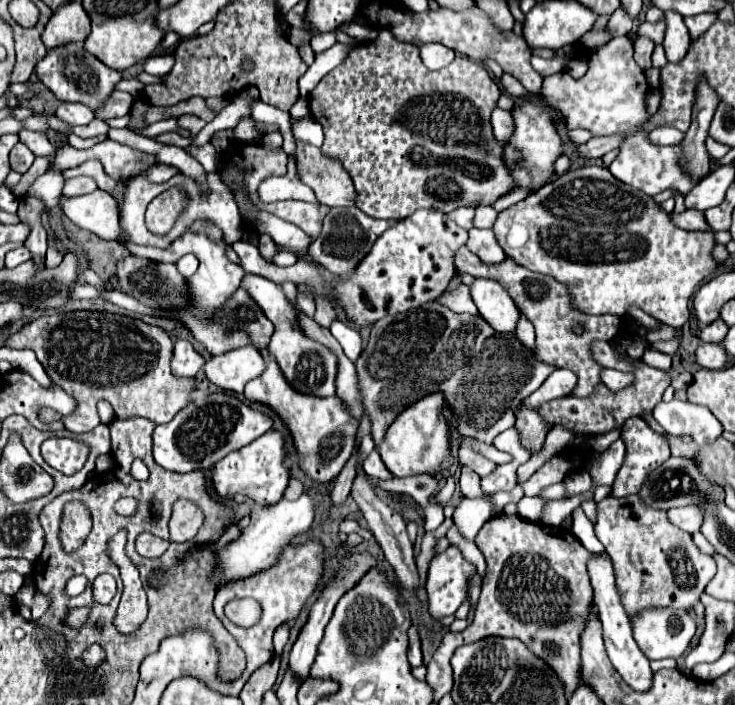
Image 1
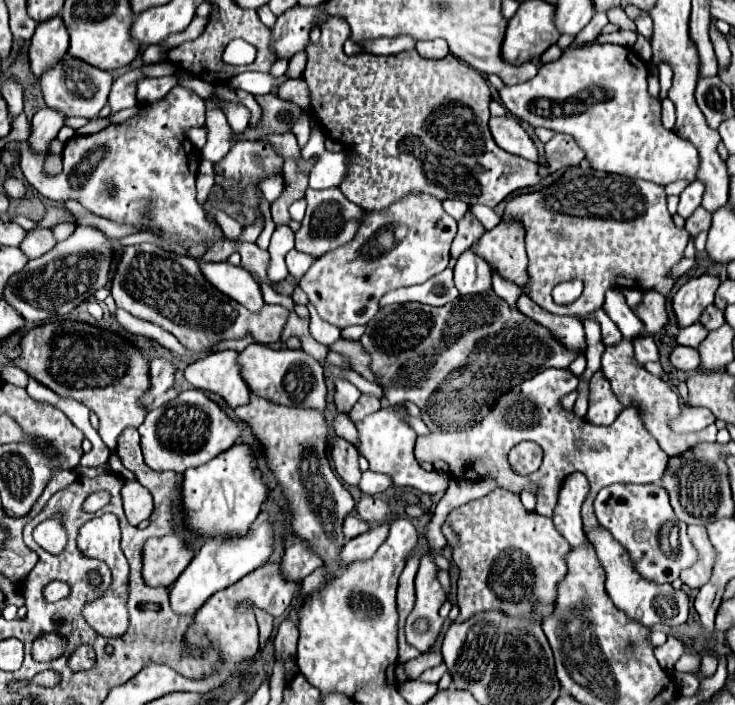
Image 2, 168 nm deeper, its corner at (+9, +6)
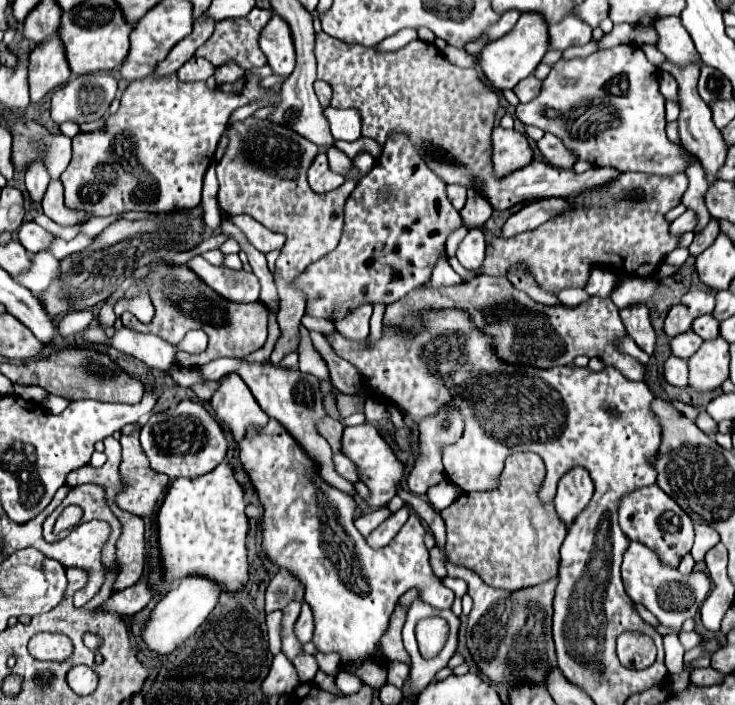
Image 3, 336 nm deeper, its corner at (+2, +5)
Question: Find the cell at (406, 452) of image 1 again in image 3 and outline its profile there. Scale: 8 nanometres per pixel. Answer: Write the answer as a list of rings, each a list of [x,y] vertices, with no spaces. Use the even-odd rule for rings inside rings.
[[[363,423],[357,427],[345,427],[341,437],[341,453],[353,461],[357,467],[361,483],[365,483],[371,491],[371,495],[365,499],[371,507],[383,507],[387,501],[395,495],[395,485],[403,477],[403,465],[393,455],[391,447],[385,443],[385,439],[379,435],[379,431],[371,423]]]

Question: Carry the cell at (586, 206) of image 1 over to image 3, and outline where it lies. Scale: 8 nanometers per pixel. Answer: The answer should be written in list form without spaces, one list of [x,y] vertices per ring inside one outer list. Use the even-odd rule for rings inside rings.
[[[623,173],[603,189],[567,197],[573,203],[571,211],[549,219],[529,233],[508,239],[494,237],[478,271],[468,271],[455,257],[451,257],[449,263],[461,277],[505,276],[511,265],[525,263],[537,283],[549,293],[565,287],[585,287],[589,269],[597,263],[615,267],[621,275],[649,277],[655,273],[657,265],[661,265],[665,255],[677,249],[679,237],[669,233],[665,213],[681,203],[687,185],[689,181],[685,173],[673,177]]]

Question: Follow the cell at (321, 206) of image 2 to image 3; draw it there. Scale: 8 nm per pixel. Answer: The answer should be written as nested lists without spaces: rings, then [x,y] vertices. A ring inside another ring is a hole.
[[[253,115],[243,121],[231,121],[227,125],[229,145],[223,159],[217,163],[219,179],[219,205],[231,215],[251,215],[255,221],[265,225],[275,233],[287,237],[285,247],[277,257],[275,283],[281,297],[281,311],[277,315],[281,335],[271,353],[271,363],[279,361],[297,351],[299,347],[299,325],[305,315],[305,297],[295,291],[289,283],[301,275],[311,263],[319,261],[323,255],[333,251],[341,239],[343,231],[343,207],[345,199],[351,195],[355,181],[345,181],[341,187],[329,193],[313,193],[307,183],[307,169],[319,147],[309,139],[293,133],[293,129],[277,125],[269,119],[255,119]]]

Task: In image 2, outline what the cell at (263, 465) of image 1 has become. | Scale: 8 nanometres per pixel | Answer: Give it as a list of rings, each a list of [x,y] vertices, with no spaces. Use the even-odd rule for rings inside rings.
[[[234,444],[222,456],[202,464],[198,468],[188,468],[182,482],[182,510],[186,514],[188,526],[200,536],[222,536],[222,534],[244,534],[250,524],[260,514],[260,506],[268,496],[268,486],[256,476],[256,458],[250,444]]]

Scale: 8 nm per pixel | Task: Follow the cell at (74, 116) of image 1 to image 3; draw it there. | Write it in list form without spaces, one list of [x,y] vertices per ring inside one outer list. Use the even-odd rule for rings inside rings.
[[[41,161],[33,163],[31,169],[25,173],[25,187],[33,203],[41,203],[45,189],[49,185],[49,173]]]

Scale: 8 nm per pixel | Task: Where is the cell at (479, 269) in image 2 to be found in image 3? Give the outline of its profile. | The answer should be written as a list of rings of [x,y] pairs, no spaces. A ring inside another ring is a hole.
[[[469,229],[465,239],[459,243],[455,257],[465,269],[479,269],[485,259],[485,235],[481,229]]]

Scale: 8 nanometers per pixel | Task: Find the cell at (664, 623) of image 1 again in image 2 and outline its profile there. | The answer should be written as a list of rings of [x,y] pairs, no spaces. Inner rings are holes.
[[[594,526],[586,530],[588,538],[592,540],[598,560],[606,572],[606,592],[612,598],[614,606],[620,608],[630,620],[636,620],[644,626],[654,624],[684,624],[688,620],[688,594],[684,590],[674,590],[670,584],[652,584],[644,580],[628,560],[626,550],[606,532],[602,526]]]

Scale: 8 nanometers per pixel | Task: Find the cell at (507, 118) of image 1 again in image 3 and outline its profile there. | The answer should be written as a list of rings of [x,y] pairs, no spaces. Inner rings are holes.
[[[493,129],[493,173],[497,177],[507,177],[533,161],[533,151],[527,137],[515,129]]]

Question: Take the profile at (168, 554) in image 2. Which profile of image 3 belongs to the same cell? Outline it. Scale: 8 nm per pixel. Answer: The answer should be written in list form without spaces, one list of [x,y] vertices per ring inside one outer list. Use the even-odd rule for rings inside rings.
[[[141,579],[137,585],[113,593],[101,609],[109,611],[109,613],[117,613],[121,617],[131,617],[149,603],[151,595],[153,595],[153,591],[147,585],[147,579]]]

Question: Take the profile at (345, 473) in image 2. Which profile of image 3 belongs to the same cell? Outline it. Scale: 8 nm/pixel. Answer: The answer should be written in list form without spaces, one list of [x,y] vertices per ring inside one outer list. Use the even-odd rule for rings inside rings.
[[[329,415],[323,417],[319,423],[317,423],[317,431],[327,439],[327,443],[331,445],[333,453],[339,453],[341,447],[341,435],[343,435],[343,425],[337,421],[337,419],[331,419]]]

